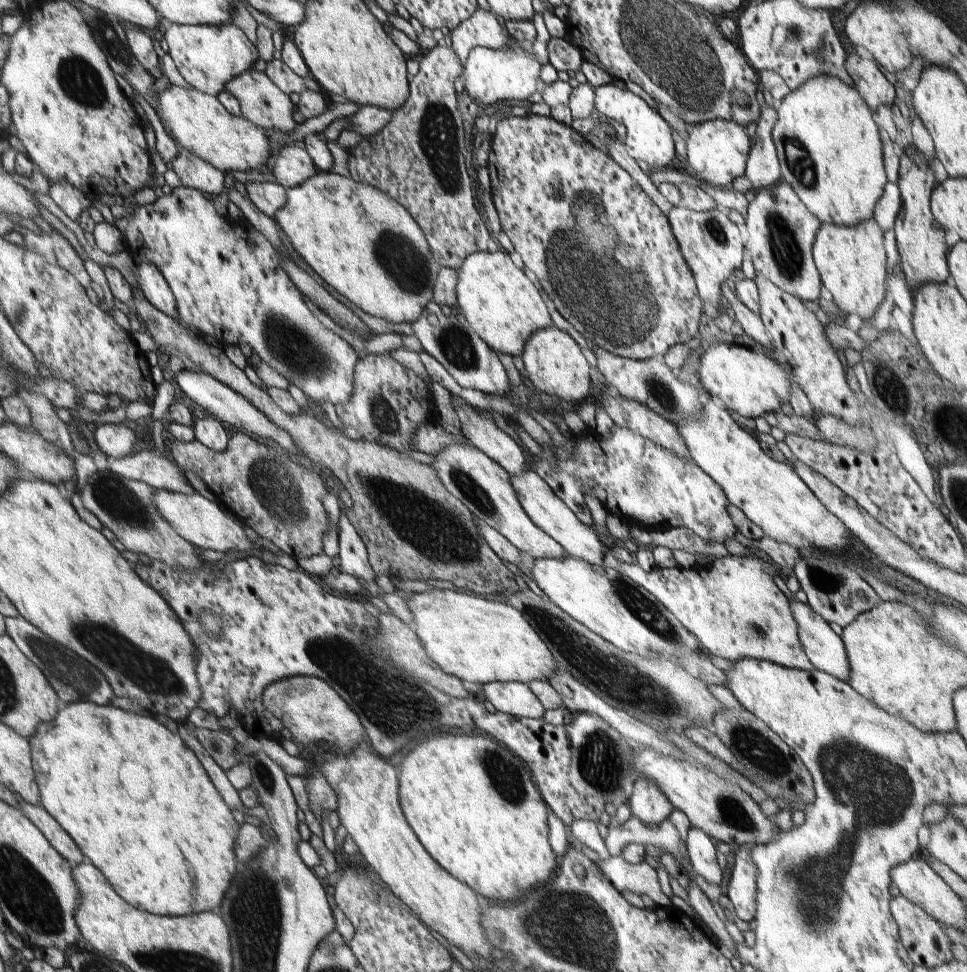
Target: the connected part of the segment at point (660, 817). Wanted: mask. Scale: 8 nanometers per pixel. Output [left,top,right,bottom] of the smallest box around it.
[625,778,673,828]

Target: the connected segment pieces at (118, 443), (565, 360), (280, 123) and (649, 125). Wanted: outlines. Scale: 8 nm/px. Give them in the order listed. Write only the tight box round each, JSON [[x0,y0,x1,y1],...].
[[93,422,139,458],[521,324,593,404],[225,70,295,134],[595,84,677,172]]

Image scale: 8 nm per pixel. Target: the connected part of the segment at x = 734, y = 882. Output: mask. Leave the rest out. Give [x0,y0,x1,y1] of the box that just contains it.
[723,846,757,922]

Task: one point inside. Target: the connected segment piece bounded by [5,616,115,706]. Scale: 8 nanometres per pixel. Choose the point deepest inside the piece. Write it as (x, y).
(75, 679)

